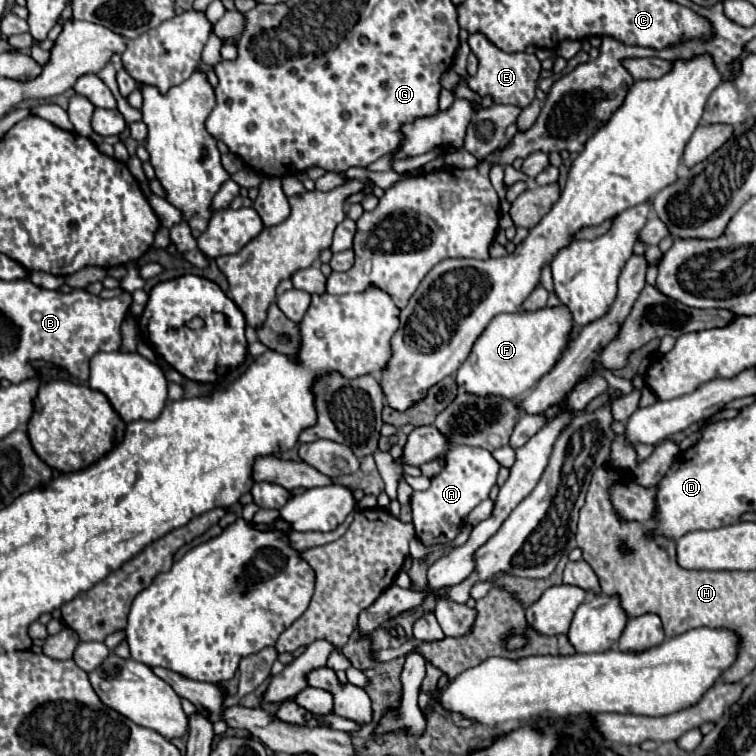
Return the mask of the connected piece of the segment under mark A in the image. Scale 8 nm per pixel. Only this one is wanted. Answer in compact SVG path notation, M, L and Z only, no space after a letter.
M451 446L445 452L445 468L441 474L431 478L429 490L413 492L411 496L417 538L427 546L451 542L459 534L465 516L489 496L489 490L495 486L497 472L499 464L491 452L473 446Z

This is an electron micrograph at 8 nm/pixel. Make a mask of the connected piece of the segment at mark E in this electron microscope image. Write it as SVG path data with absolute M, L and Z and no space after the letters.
M481 32L469 34L467 42L469 42L473 54L479 58L477 74L465 76L467 86L471 90L475 90L479 96L485 96L485 94L493 96L495 104L513 104L519 108L525 108L527 104L531 104L531 100L535 98L537 80L539 80L539 72L541 72L541 62L535 54L527 54L527 52L507 54L507 52L499 50L493 42L489 42L487 36Z

